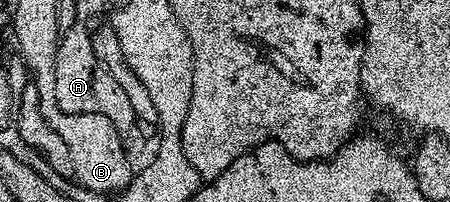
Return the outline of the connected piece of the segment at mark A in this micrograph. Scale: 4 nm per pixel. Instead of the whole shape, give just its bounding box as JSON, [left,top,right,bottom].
[52,22,134,132]

